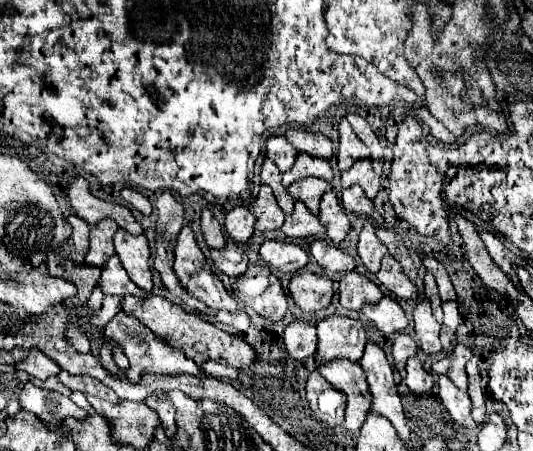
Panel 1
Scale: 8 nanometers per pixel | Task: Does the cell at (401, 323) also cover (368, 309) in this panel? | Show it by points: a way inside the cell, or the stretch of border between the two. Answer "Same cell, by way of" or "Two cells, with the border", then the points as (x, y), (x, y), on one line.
Same cell, by way of (384, 315)

